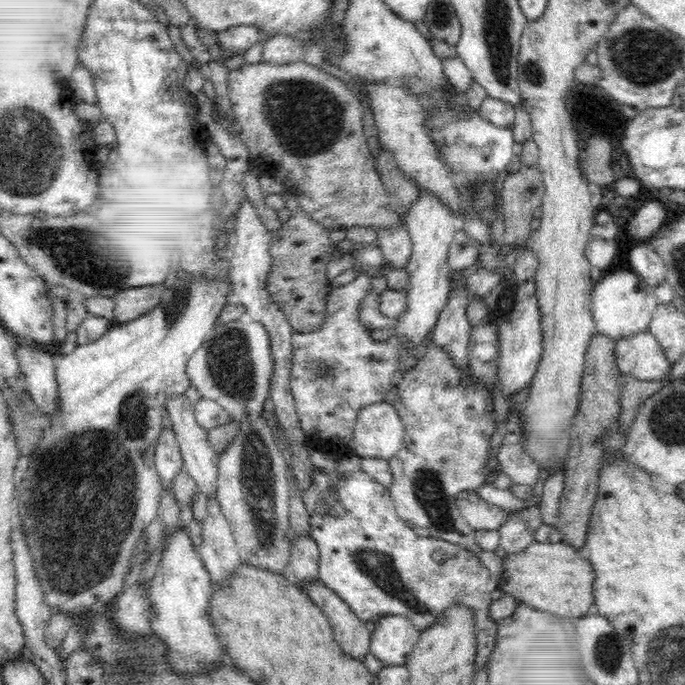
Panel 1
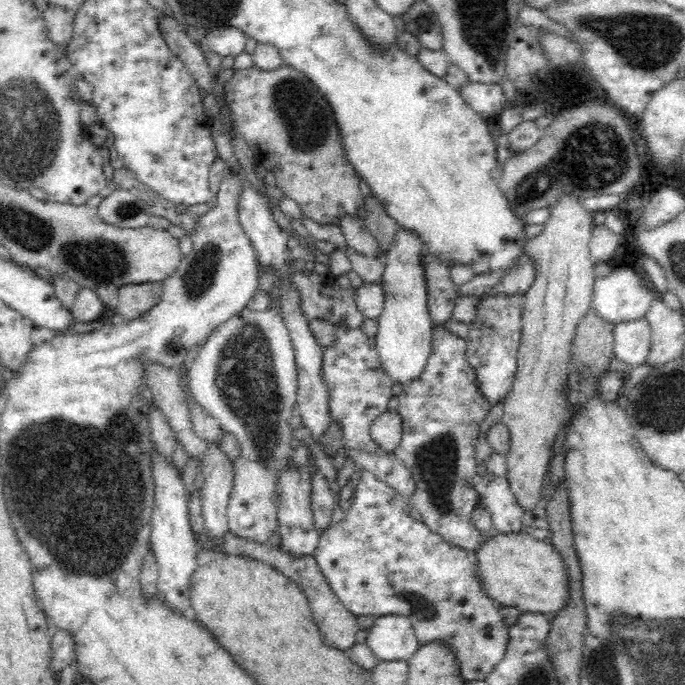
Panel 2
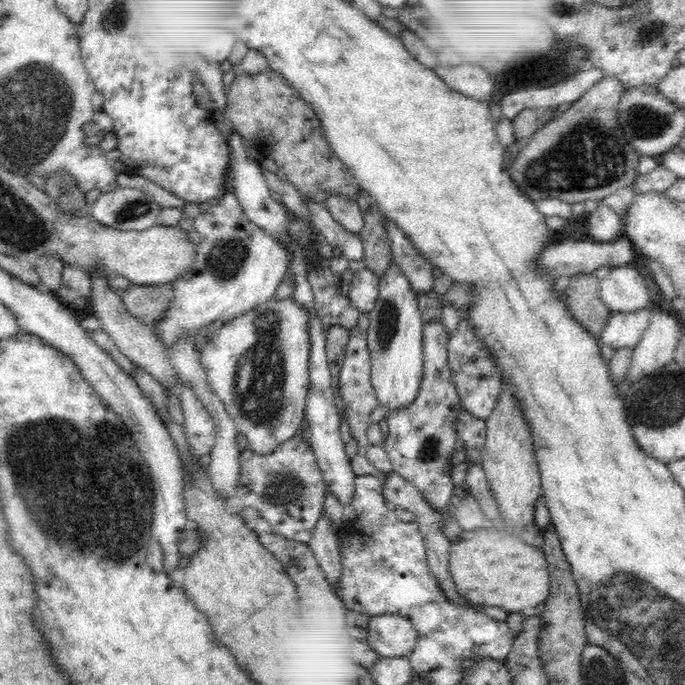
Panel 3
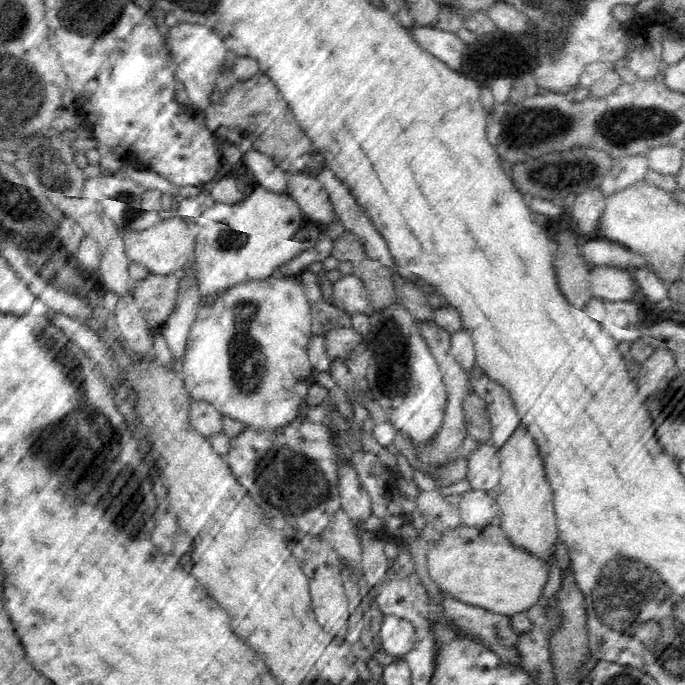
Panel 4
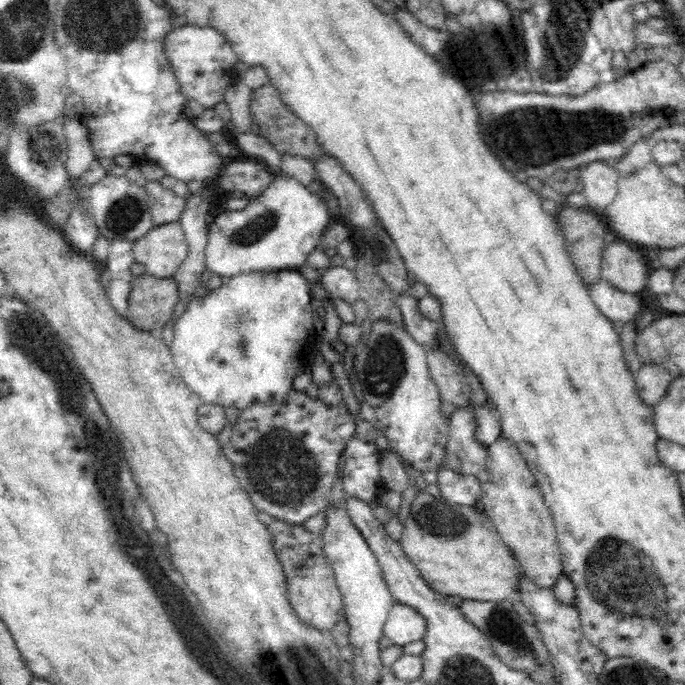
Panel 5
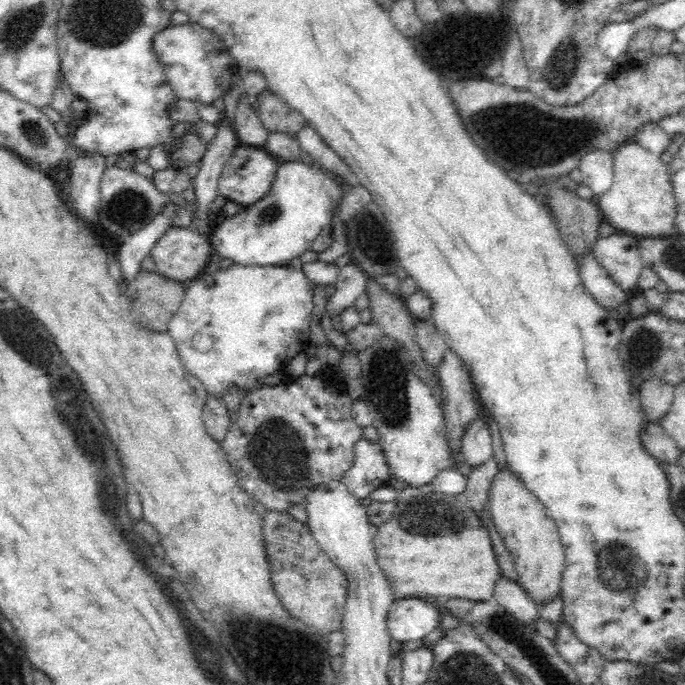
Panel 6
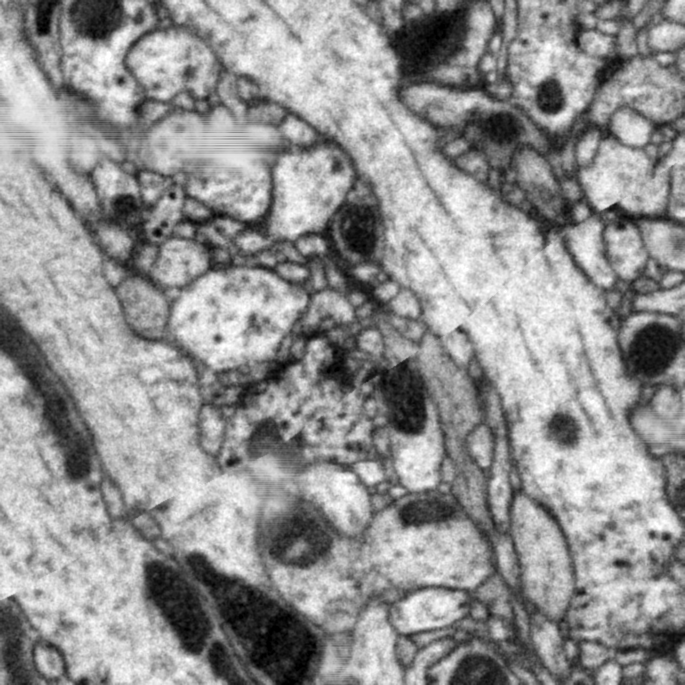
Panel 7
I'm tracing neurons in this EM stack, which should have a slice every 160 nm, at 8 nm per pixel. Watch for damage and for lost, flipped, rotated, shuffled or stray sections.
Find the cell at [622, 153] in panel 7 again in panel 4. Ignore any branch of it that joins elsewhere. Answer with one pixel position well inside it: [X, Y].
[641, 217]

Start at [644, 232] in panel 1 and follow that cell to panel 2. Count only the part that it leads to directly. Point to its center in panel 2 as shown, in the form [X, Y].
[668, 204]

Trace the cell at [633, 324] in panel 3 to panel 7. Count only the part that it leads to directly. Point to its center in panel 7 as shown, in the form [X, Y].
[584, 235]

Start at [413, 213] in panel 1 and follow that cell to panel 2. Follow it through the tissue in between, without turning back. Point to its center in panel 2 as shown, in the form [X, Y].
[405, 329]

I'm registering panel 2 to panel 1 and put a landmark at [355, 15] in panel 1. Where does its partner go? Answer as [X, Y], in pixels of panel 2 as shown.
[344, 23]

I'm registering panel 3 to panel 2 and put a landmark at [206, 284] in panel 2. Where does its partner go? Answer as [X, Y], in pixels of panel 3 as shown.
[221, 288]

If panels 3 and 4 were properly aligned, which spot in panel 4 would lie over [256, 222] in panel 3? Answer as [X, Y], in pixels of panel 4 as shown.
[229, 212]

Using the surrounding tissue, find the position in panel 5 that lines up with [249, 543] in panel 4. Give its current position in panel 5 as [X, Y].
[235, 542]

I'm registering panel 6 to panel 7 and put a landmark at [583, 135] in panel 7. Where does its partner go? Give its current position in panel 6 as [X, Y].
[592, 129]

